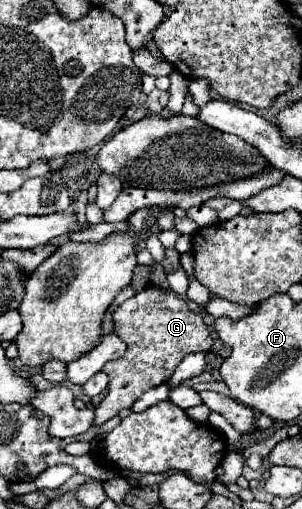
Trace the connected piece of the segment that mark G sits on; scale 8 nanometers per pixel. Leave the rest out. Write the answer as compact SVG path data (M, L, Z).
M147 286L143 292L137 292L135 296L131 296L129 300L125 300L115 310L113 320L115 320L115 332L121 334L121 338L125 338L125 342L127 342L127 352L123 354L123 358L111 360L111 362L107 362L103 366L103 372L107 372L107 376L109 376L109 394L97 406L93 426L103 426L107 420L111 420L113 416L117 416L119 410L131 408L135 404L135 400L145 390L155 388L155 386L167 382L171 378L171 374L175 372L177 364L183 360L183 356L195 354L195 352L203 352L203 350L211 350L211 346L213 346L213 338L211 338L209 328L203 322L201 314L189 310L189 306L185 304L185 300L181 296L177 296L175 292L169 292L169 290Z

